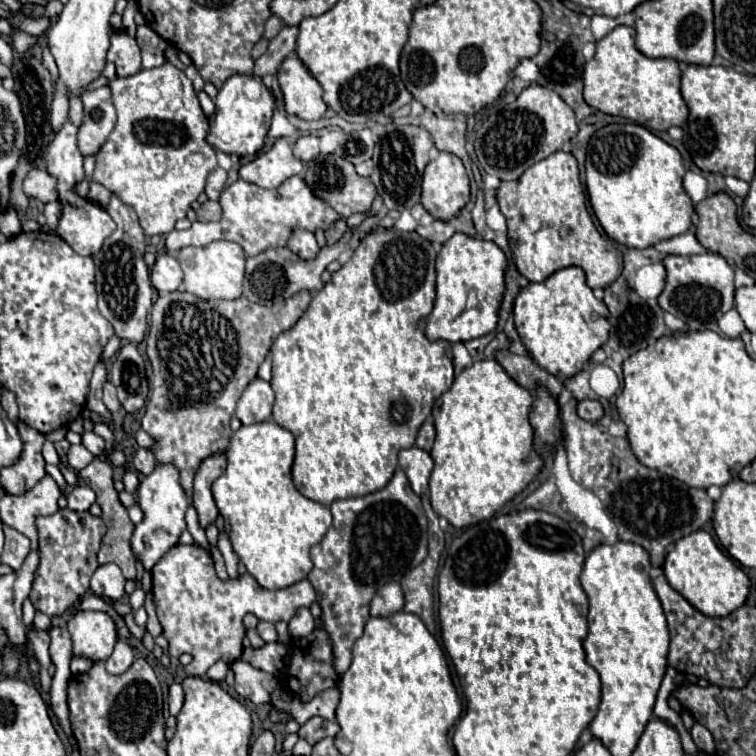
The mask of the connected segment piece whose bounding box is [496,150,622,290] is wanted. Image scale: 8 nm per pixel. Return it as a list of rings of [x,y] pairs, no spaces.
[[[558,150],[530,166],[518,180],[500,182],[496,200],[508,224],[516,268],[530,282],[544,282],[550,274],[566,266],[580,266],[592,290],[606,288],[620,276],[622,258],[614,246],[606,244],[586,210],[580,170],[572,154]]]

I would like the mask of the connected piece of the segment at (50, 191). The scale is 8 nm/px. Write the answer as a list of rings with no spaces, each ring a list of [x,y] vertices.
[[[38,168],[30,170],[28,176],[24,178],[22,190],[24,190],[26,196],[36,198],[36,200],[40,200],[40,202],[44,202],[44,204],[58,200],[56,178],[50,176],[46,170],[38,170]]]

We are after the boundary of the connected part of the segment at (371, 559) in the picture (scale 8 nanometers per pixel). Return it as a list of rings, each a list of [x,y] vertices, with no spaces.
[[[400,468],[382,490],[360,498],[334,500],[330,510],[334,522],[324,540],[310,552],[314,568],[308,580],[322,608],[320,620],[332,644],[332,664],[342,676],[352,664],[352,646],[362,636],[376,590],[388,582],[400,582],[428,556],[428,526],[420,496],[412,492]]]

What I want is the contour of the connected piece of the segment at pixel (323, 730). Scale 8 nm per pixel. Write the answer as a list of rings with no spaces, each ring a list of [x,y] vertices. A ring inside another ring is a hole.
[[[316,716],[316,718],[310,718],[310,720],[300,728],[298,736],[304,738],[304,740],[308,740],[310,744],[316,744],[318,740],[322,740],[322,738],[326,738],[326,736],[336,736],[338,730],[340,730],[340,726],[338,726],[336,722],[330,722],[330,720],[324,720],[324,718]]]

